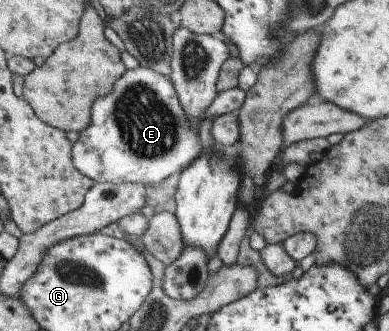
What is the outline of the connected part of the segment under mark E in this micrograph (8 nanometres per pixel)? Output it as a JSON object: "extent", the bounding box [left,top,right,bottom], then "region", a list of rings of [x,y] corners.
{"extent":[74,65,248,186],"region":[[[141,65],[127,70],[108,96],[96,99],[91,123],[74,142],[74,162],[81,174],[96,183],[132,184],[141,182],[159,186],[175,174],[181,175],[204,149],[198,138],[198,126],[210,115],[238,113],[248,92],[240,88],[222,91],[207,108],[199,122],[191,122],[173,81]]]}

